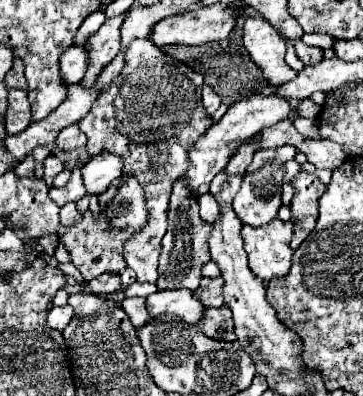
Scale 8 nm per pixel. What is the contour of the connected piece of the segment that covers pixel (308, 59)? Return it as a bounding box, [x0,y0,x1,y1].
[294,41,324,65]

